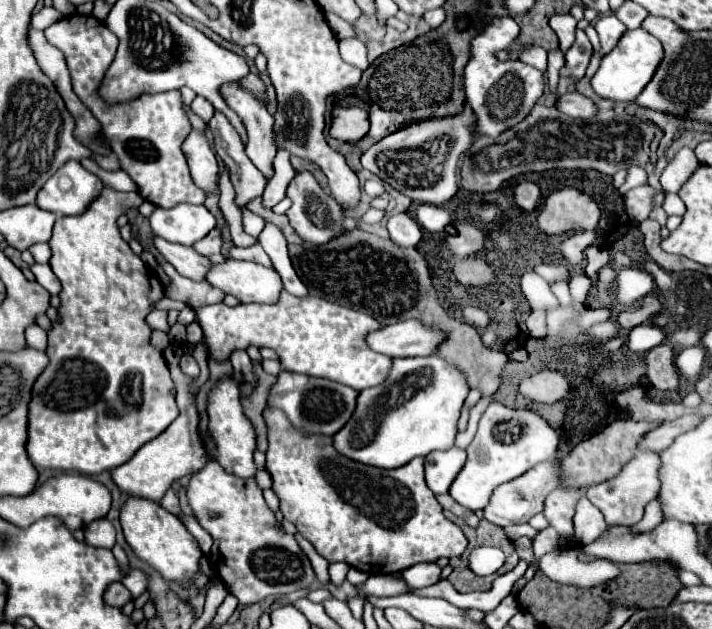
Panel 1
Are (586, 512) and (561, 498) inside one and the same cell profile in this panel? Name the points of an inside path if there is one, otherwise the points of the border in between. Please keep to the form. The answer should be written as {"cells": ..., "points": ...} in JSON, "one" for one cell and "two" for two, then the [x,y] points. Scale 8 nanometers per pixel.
{"cells":"two","points":[[573,534],[573,516],[575,513],[575,506],[576,503],[583,496],[585,496]]}

